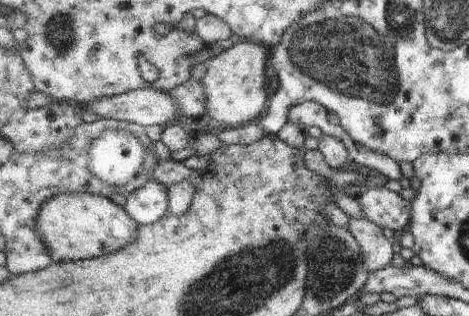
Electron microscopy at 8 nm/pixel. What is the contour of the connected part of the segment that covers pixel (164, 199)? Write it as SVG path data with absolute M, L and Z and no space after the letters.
M149 180L125 196L122 209L141 225L156 223L170 213L168 189L159 181Z

